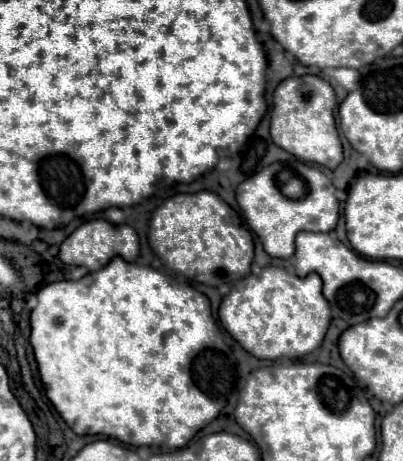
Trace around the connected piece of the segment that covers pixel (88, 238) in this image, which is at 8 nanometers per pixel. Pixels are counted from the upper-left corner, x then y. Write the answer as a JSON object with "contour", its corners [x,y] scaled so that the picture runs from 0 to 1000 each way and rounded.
{"contour":[[[228,475],[203,484],[179,510],[159,518],[159,527],[149,531],[149,566],[169,575],[208,575],[223,588],[238,588],[238,584],[253,584],[283,557],[303,557],[308,566],[337,566],[342,544],[347,544],[342,510],[328,492],[283,488],[258,475]]]}

